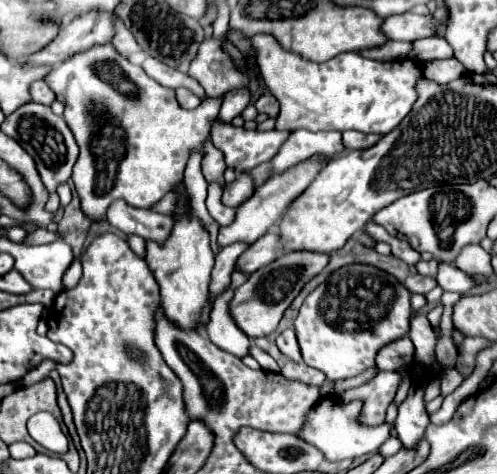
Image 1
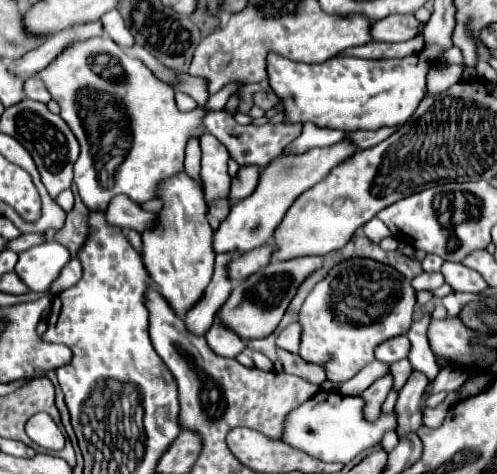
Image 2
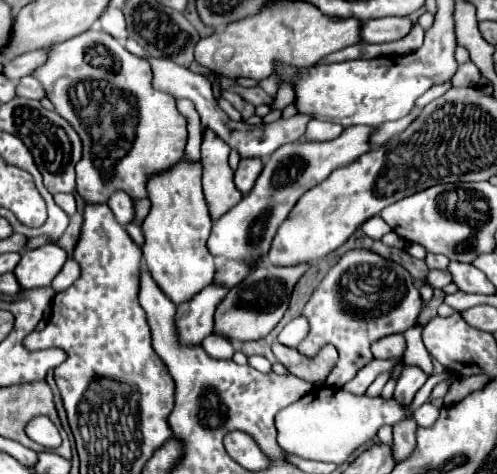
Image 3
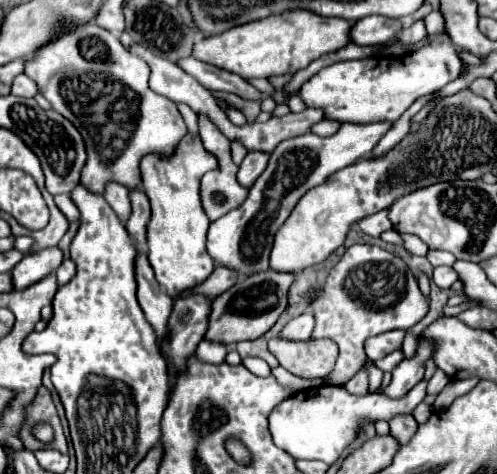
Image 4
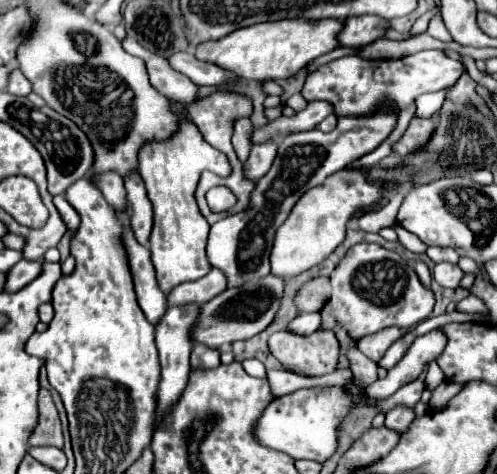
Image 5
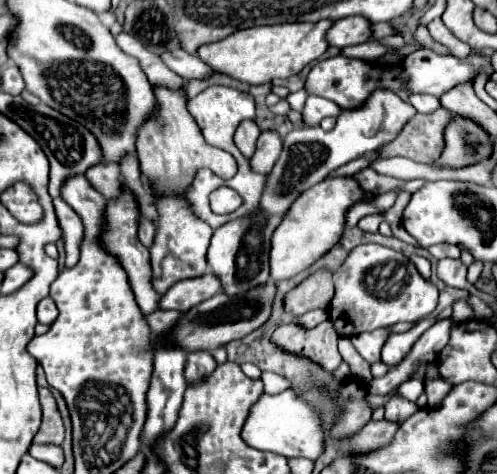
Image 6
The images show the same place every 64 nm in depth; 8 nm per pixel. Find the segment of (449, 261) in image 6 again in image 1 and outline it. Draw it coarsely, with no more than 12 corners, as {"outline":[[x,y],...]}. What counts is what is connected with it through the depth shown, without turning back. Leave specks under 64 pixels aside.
{"outline":[[422,274],[406,278],[410,292],[428,294],[438,286],[434,276]]}

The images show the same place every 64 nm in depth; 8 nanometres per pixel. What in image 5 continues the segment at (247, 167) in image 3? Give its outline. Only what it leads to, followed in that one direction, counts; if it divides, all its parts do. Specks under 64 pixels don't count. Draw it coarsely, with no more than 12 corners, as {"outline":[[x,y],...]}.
{"outline":[[274,140],[254,144],[244,174],[260,180],[276,158]]}

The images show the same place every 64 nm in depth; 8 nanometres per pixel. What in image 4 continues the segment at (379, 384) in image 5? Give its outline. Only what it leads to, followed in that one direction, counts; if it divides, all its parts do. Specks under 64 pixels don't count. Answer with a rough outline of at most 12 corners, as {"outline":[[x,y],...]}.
{"outline":[[418,338],[412,358],[404,358],[380,394],[400,398],[424,376],[436,352],[434,340]]}

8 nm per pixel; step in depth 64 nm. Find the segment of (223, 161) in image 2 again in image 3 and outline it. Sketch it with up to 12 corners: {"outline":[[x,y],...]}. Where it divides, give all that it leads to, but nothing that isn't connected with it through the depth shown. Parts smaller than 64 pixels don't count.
{"outline":[[202,134],[204,196],[212,220],[244,194],[234,186],[230,146]]}

